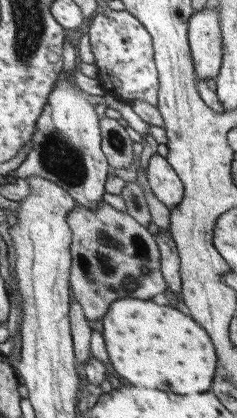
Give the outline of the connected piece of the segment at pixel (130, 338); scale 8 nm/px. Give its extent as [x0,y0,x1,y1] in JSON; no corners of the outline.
[103,297,217,394]

